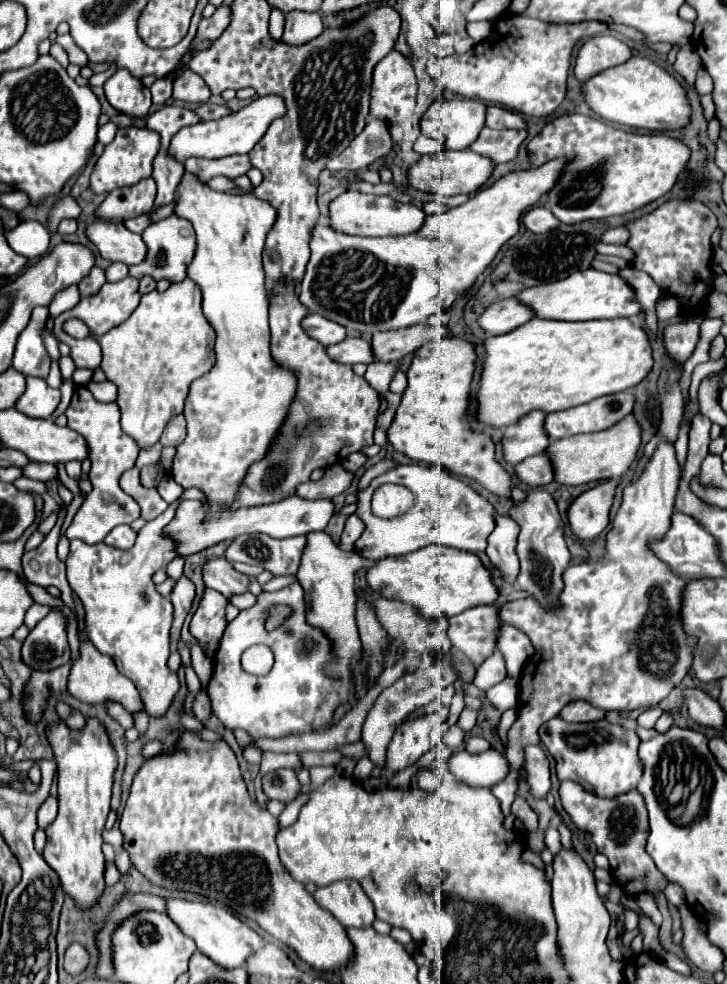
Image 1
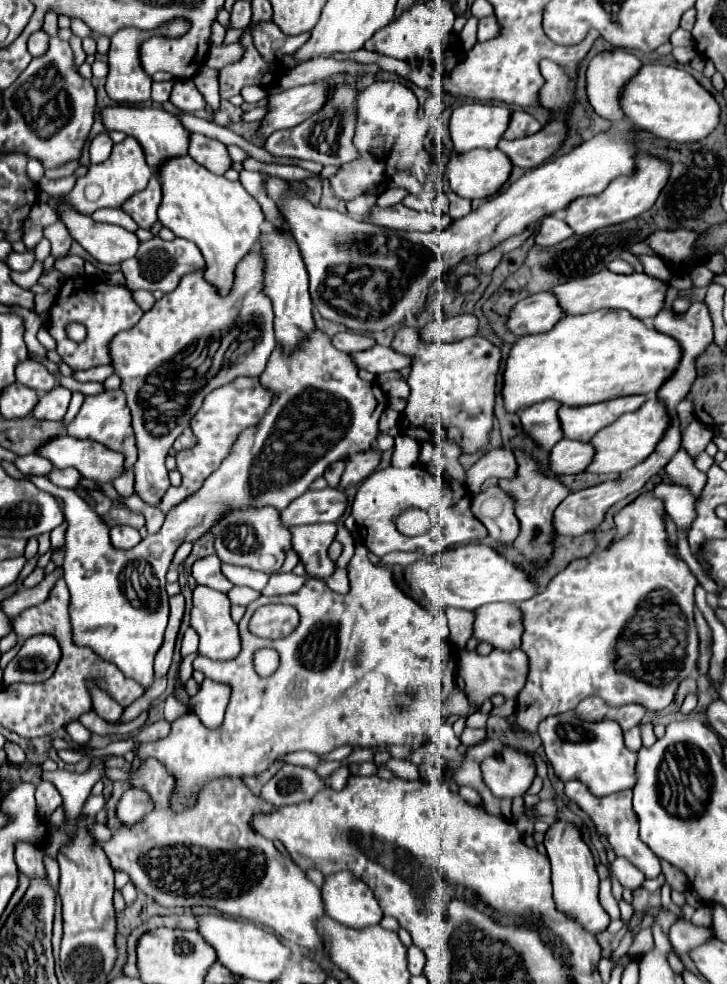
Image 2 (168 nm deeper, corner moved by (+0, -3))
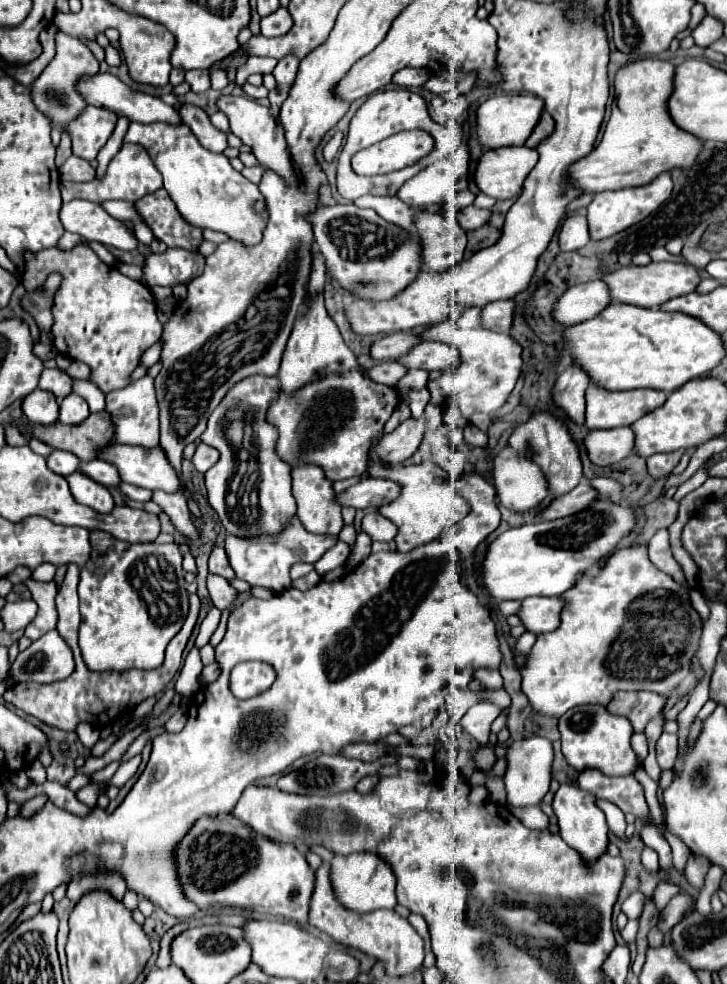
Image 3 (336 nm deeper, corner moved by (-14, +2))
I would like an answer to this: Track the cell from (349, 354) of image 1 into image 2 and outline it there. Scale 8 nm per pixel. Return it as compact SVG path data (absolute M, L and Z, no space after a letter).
M374 345L370 349L352 353L350 359L358 369L366 369L374 375L388 373L388 371L400 371L410 365L410 357L400 355L392 351L390 347L382 347L382 345Z

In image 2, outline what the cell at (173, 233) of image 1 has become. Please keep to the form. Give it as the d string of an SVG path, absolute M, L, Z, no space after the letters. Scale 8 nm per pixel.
M152 237L148 241L140 243L136 257L122 263L122 273L126 275L126 285L132 291L136 291L136 289L156 291L156 289L160 289L162 293L170 293L178 287L180 279L186 273L196 273L202 269L202 265L204 265L204 259L202 259L196 243L192 243L188 239L180 239L180 237L176 237L174 241L164 241L160 237Z

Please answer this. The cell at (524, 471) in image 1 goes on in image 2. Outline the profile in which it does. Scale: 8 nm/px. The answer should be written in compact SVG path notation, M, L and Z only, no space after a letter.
M560 439L548 457L548 473L554 477L574 475L584 471L590 463L594 451L590 443L576 443L568 439Z

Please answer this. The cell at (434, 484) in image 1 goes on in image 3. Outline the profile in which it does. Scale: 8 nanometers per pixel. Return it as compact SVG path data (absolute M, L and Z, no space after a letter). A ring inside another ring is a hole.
M434 462L400 464L386 478L400 482L402 486L402 494L394 502L380 508L380 514L398 526L398 536L394 538L394 542L400 552L410 552L412 548L442 536L444 528L450 528L454 526L454 522L460 522L466 516L466 510L470 510L470 506L466 506L466 500L460 498L456 492L452 492L446 472ZM428 482L432 486L428 486Z

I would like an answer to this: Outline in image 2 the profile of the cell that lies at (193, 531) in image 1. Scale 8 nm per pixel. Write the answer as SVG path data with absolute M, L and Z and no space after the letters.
M326 487L322 491L306 491L298 499L294 499L284 511L280 511L280 521L286 529L296 525L332 523L342 517L344 509L346 509L344 493Z

